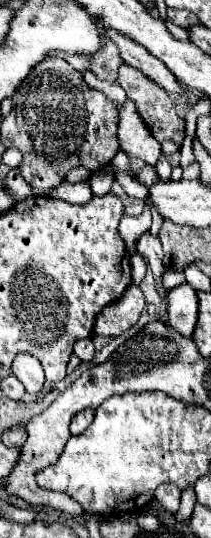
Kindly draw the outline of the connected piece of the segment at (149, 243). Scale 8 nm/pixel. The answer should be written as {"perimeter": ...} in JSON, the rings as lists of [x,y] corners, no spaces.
{"perimeter":[[[145,232],[137,242],[137,252],[149,262],[153,276],[155,276],[155,282],[157,282],[157,290],[159,290],[159,294],[165,296],[165,288],[161,286],[161,276],[163,276],[165,268],[163,268],[163,250],[161,250],[159,236]]]}

